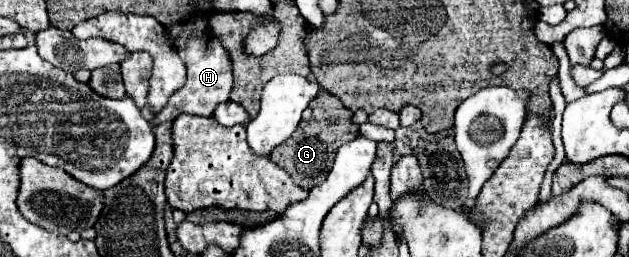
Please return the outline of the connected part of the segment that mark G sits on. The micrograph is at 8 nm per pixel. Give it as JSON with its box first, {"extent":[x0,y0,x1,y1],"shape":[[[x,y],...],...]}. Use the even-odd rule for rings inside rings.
{"extent":[271,90,359,190],"shape":[[[319,90],[317,98],[311,100],[309,108],[313,110],[313,118],[301,122],[299,128],[293,132],[293,136],[285,140],[281,146],[277,146],[277,150],[273,150],[271,154],[271,160],[279,168],[283,168],[293,178],[293,182],[303,190],[311,190],[313,186],[321,184],[333,166],[337,148],[359,136],[359,126],[351,122],[353,114],[345,110],[345,106],[341,106],[341,100],[337,100],[333,94]],[[331,118],[335,118],[335,122],[331,122]]]}

